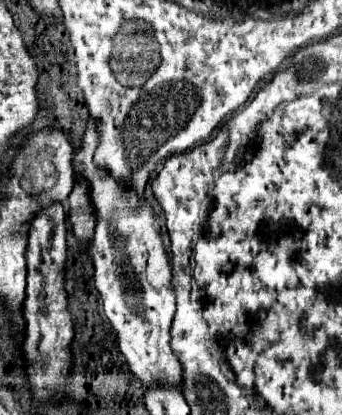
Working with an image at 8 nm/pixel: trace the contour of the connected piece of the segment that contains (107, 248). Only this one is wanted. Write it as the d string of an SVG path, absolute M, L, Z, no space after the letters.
M94 121L88 123L82 151L76 155L76 175L90 181L90 195L98 209L98 225L90 243L94 281L100 291L104 313L118 335L118 347L130 371L144 383L170 381L180 385L180 363L170 351L170 323L174 319L174 293L170 289L170 263L162 247L158 223L148 203L138 203L134 191L118 185L92 163L98 135Z

